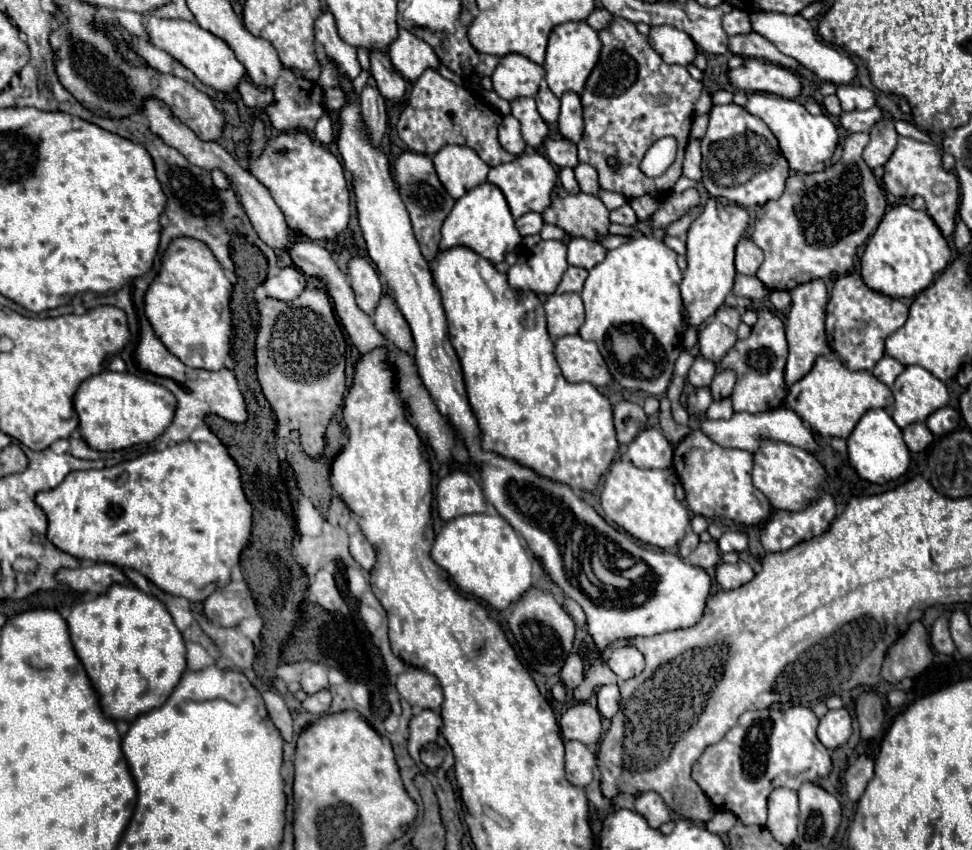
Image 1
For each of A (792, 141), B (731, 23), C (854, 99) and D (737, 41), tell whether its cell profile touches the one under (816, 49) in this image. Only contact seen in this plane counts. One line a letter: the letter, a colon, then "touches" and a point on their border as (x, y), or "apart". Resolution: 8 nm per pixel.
A: apart
B: touches (748, 21)
C: touches (844, 84)
D: touches (776, 46)

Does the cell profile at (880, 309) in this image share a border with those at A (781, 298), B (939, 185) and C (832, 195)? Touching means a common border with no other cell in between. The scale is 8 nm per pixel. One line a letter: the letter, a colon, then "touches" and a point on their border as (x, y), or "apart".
A: apart
B: apart
C: touches (841, 275)

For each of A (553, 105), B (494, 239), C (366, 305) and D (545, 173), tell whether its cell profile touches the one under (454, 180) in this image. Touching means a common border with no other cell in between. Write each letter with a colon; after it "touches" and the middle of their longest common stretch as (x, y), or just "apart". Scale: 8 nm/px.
A: apart
B: touches (469, 190)
C: apart
D: touches (487, 173)

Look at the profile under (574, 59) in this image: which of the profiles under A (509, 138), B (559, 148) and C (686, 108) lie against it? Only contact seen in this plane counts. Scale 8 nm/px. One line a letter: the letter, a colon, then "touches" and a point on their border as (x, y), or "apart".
A: apart
B: apart
C: touches (595, 65)

